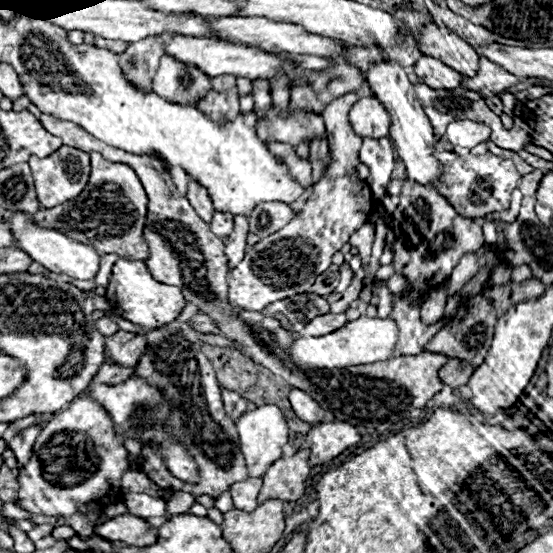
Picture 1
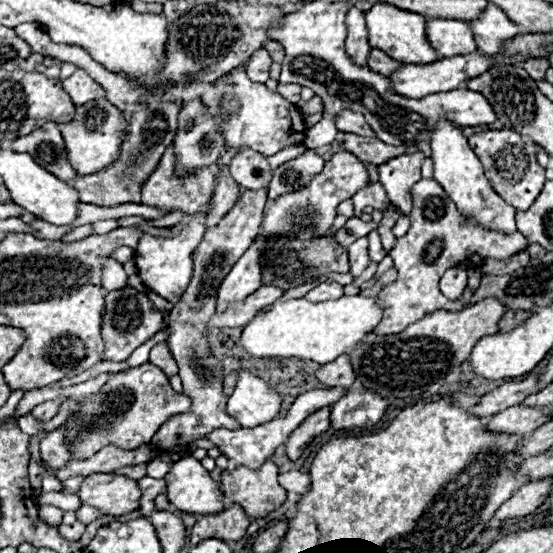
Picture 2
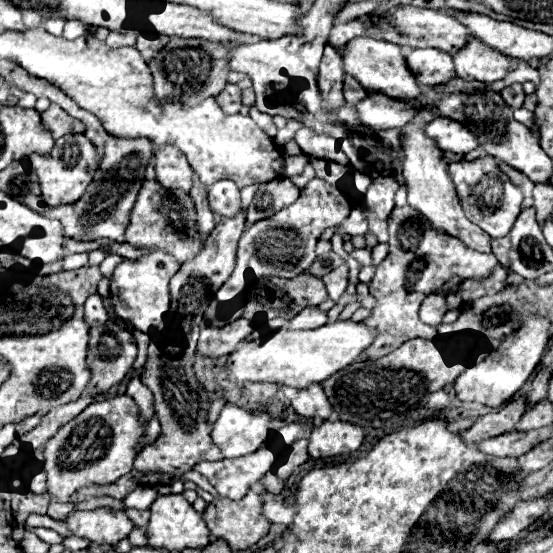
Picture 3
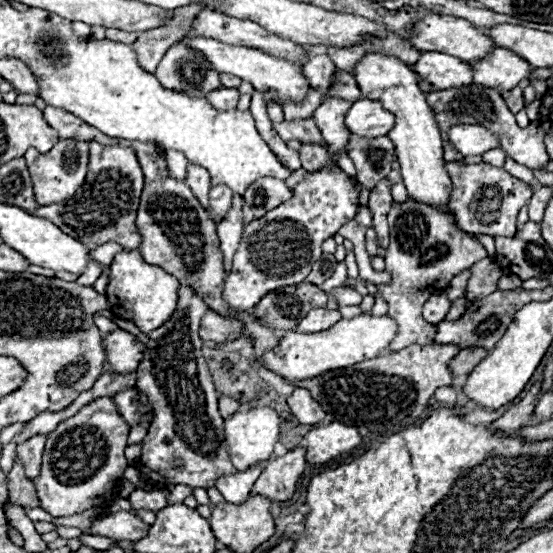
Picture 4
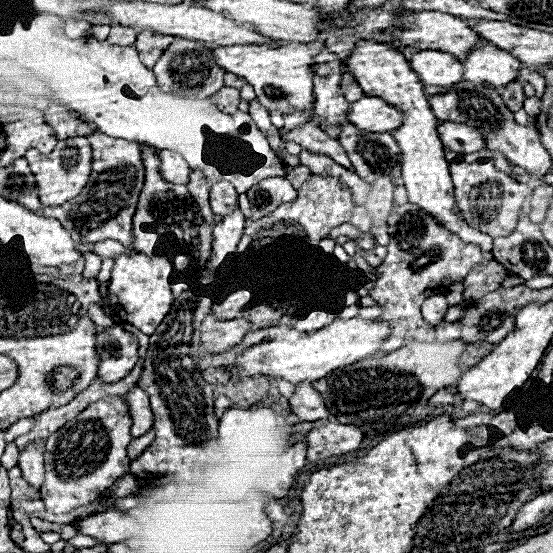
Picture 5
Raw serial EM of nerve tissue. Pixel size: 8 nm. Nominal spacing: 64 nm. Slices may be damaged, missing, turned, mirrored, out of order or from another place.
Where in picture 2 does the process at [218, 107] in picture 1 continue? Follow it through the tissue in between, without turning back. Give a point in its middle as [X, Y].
[258, 69]

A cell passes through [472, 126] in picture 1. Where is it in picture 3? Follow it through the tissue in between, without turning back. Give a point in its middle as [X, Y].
[451, 136]

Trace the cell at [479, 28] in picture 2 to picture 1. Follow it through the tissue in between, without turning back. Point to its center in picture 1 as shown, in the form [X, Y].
[492, 79]

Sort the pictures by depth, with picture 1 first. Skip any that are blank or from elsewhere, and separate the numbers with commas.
1, 4, 5, 3, 2

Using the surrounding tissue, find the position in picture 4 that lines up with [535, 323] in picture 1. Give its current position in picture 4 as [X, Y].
[546, 319]

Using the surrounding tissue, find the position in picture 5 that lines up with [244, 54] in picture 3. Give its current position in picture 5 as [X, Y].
[244, 54]

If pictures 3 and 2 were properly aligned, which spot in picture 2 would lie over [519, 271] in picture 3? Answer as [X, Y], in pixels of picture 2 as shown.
[542, 245]

